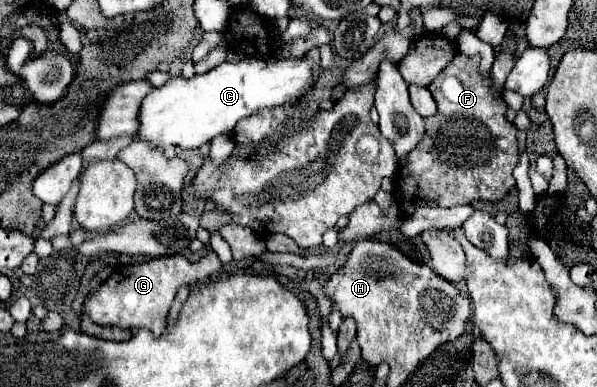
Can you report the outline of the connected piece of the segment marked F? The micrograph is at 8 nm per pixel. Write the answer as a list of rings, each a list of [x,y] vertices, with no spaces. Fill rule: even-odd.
[[[460,51],[452,61],[440,71],[440,75],[428,85],[430,93],[436,97],[438,111],[432,117],[424,117],[426,133],[422,141],[408,153],[408,163],[398,165],[394,173],[394,197],[400,203],[402,215],[412,215],[420,205],[438,205],[452,207],[472,201],[500,201],[514,185],[512,169],[518,163],[518,143],[516,127],[506,119],[506,103],[498,91],[492,89],[492,77],[484,77],[480,71],[480,55],[468,57]]]

